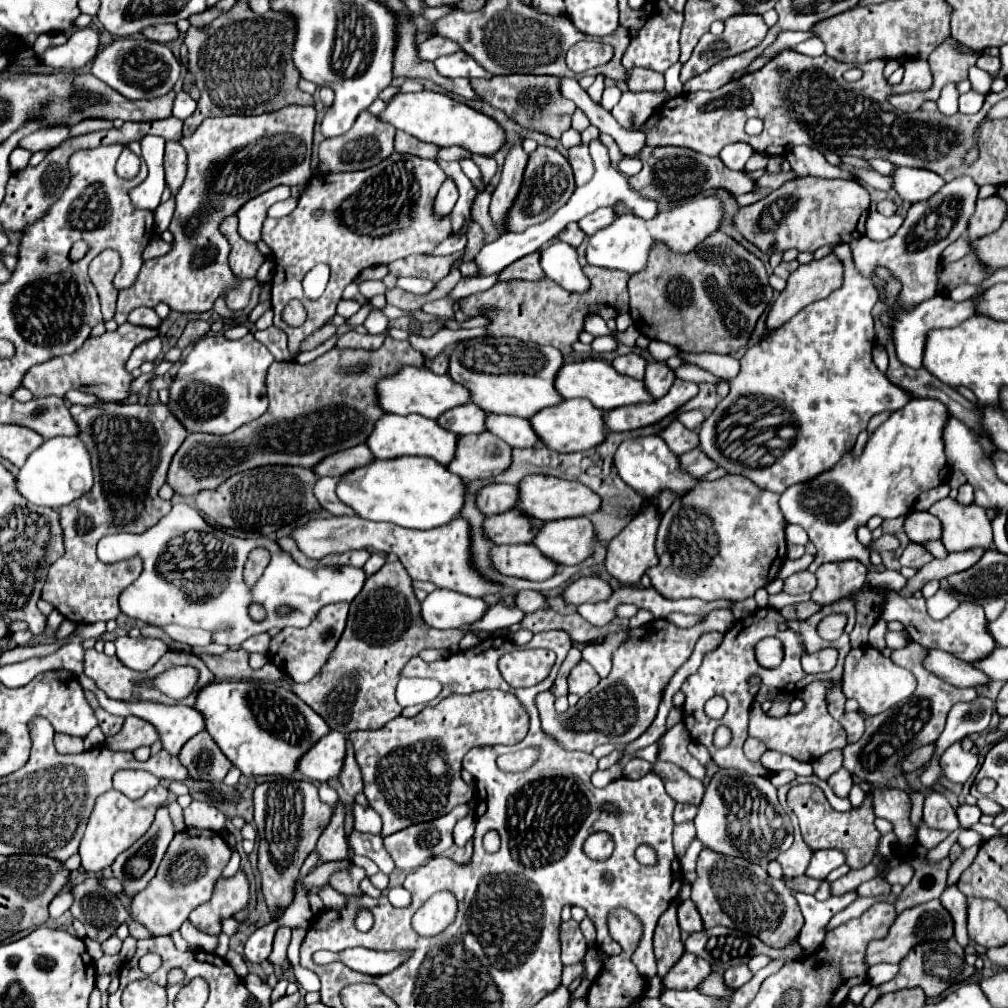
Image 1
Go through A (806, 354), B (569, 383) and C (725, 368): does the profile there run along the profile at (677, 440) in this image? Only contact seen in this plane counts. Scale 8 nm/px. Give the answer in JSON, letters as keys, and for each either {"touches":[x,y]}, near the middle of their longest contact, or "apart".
{"A":{"touches":[697,437]},"B":"apart","C":"apart"}

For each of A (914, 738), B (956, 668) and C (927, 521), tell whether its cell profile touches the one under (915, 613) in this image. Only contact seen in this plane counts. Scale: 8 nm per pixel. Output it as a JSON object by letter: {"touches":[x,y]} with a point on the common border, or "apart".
{"A":{"touches":[919,644]},"B":{"touches":[951,654]},"C":"apart"}

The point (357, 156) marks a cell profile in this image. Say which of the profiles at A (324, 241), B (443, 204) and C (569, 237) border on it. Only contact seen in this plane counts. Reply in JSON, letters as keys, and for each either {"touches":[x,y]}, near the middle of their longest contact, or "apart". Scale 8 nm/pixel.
{"A":{"touches":[356,170]},"B":"apart","C":"apart"}

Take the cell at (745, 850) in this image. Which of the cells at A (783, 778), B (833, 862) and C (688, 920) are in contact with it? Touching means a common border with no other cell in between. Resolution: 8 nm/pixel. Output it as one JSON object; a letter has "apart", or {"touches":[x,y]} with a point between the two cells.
{"A":{"touches":[771,783]},"B":"apart","C":"apart"}

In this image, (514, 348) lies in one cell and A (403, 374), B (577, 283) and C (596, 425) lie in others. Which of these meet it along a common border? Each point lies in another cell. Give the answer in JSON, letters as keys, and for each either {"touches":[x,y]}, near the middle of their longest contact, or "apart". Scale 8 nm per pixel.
{"A":{"touches":[460,384]},"B":"apart","C":{"touches":[544,407]}}

